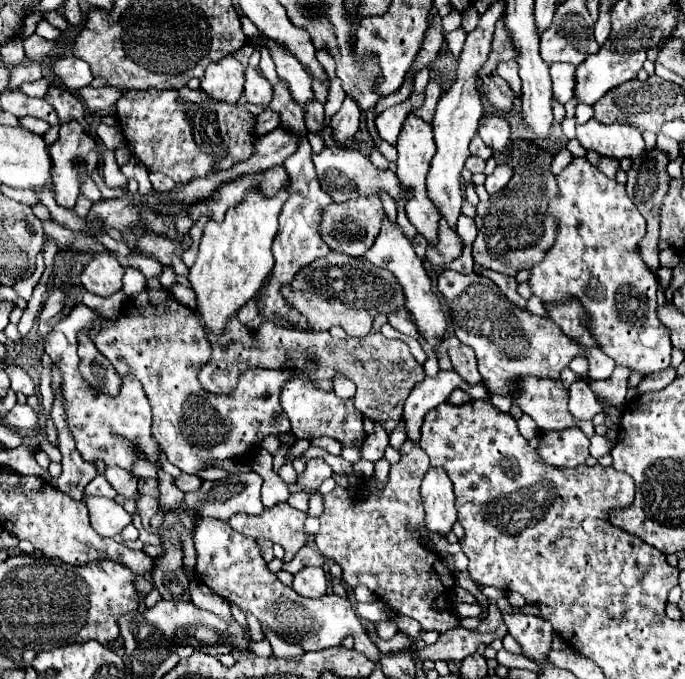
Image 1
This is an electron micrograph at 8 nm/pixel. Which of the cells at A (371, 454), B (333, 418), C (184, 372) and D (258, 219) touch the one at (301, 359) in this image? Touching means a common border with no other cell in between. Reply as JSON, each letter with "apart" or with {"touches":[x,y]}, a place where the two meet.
{"A":{"touches":[383,424]},"B":{"touches":[305,374]},"C":{"touches":[240,374]},"D":{"touches":[223,329]}}

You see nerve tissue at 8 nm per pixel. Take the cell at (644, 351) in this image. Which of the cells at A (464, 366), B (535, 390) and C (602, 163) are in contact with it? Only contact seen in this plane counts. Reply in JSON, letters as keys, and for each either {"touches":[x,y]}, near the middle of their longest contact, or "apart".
{"A":"apart","B":"apart","C":{"touches":[598,168]}}

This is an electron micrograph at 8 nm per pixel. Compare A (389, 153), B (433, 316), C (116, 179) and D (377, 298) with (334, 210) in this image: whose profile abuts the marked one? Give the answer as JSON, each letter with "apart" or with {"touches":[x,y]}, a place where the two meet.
{"A":"apart","B":{"touches":[375,239]},"C":"apart","D":{"touches":[346,253]}}

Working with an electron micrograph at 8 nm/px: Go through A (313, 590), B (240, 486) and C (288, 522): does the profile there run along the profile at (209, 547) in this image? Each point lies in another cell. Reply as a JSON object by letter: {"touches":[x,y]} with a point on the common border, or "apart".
{"A":{"touches":[304,595]},"B":{"touches":[211,516]},"C":{"touches":[240,532]}}

